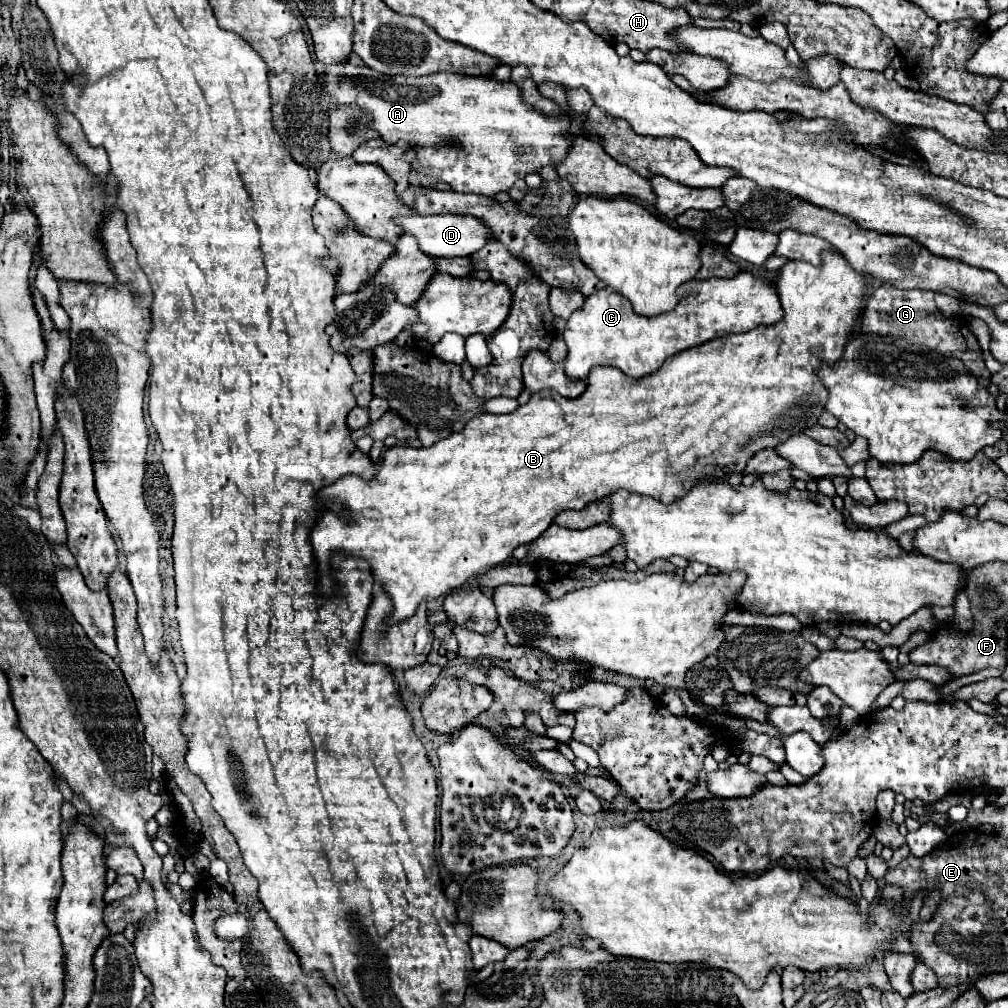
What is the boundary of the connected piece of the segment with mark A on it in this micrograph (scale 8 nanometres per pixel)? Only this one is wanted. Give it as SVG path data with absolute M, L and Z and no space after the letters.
M339 63L339 65L329 65L323 73L323 79L325 79L325 91L329 93L329 99L331 99L331 105L333 107L339 107L339 105L355 105L359 109L363 109L363 113L369 115L369 125L371 129L375 129L383 141L387 143L397 143L399 139L407 141L415 153L417 153L417 159L413 161L413 169L417 169L419 173L427 175L427 177L437 177L439 181L445 181L447 185L453 187L453 191L459 191L459 193L477 193L477 195L487 195L487 197L493 197L501 191L509 191L511 185L517 181L517 179L523 179L527 173L533 173L533 171L539 171L541 167L545 165L551 165L551 161L559 163L571 141L567 141L567 135L571 133L569 131L569 117L565 119L547 119L543 113L539 113L537 109L533 109L531 105L523 103L521 97L519 97L519 89L515 87L515 83L511 81L505 81L505 83L499 83L495 79L489 79L489 77L467 77L467 75L457 75L457 73L433 73L433 75L425 75L425 77L387 77L387 75L381 75L381 73L375 73L373 69L369 67L355 67L355 65L349 65L349 63Z

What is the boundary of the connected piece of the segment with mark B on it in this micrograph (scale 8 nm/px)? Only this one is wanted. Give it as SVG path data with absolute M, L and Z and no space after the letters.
M823 251L819 267L799 265L797 261L787 261L779 269L773 285L777 289L777 295L779 295L779 301L781 301L783 313L785 313L783 319L777 321L777 325L757 327L753 331L739 333L739 335L725 335L725 337L719 337L719 339L711 339L711 341L707 341L699 347L679 351L677 355L669 357L659 371L655 371L647 377L641 377L641 379L631 379L621 369L615 369L615 367L593 367L589 377L587 377L587 391L583 395L579 395L577 399L565 399L555 391L539 391L539 393L531 395L527 405L517 407L513 413L507 413L507 415L485 413L485 415L473 417L467 423L465 429L461 429L459 433L451 433L447 439L441 439L433 447L415 449L415 447L409 447L409 445L395 445L395 447L387 449L383 453L383 461L379 463L379 469L377 469L377 473L373 475L371 481L365 481L357 475L345 475L345 477L337 479L333 485L321 489L317 501L329 503L329 501L337 499L343 507L341 515L345 515L345 517L341 517L333 509L321 509L319 519L315 521L315 525L311 529L311 545L313 545L313 555L315 555L315 561L317 561L317 577L319 577L317 589L319 589L319 593L323 593L323 597L335 595L337 581L333 579L333 569L331 569L331 557L335 553L365 559L365 561L369 561L371 571L375 573L375 579L381 583L381 587L385 589L385 593L393 601L393 611L387 615L383 625L385 627L395 625L395 623L411 617L421 601L429 601L429 599L437 599L441 595L447 595L449 591L453 591L453 589L461 587L463 583L471 581L477 573L485 573L485 571L489 571L497 565L503 565L507 559L511 559L515 547L529 545L531 541L535 541L551 525L551 521L557 517L557 513L561 513L565 509L583 509L587 503L603 499L617 489L625 489L625 491L639 493L639 495L649 495L657 501L669 503L669 501L675 501L677 497L681 497L697 479L701 479L701 477L721 477L725 471L739 471L741 473L745 469L749 457L753 457L757 451L775 447L777 443L785 441L787 437L797 435L799 431L817 425L817 417L821 415L823 405L827 401L827 389L821 383L821 379L817 377L817 369L819 369L819 363L821 362L833 365L841 359L843 349L849 341L849 335L855 327L855 321L861 315L865 275L851 269L851 263L841 253Z

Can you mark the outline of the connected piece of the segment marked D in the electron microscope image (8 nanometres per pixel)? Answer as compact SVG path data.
M409 215L401 217L399 225L405 233L417 239L419 249L429 257L467 257L479 251L491 237L491 229L471 215Z

